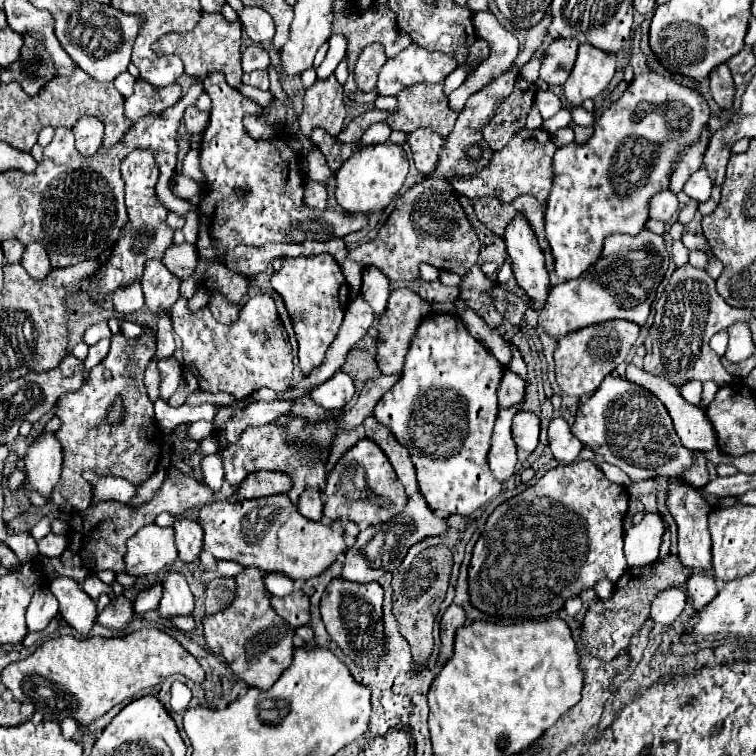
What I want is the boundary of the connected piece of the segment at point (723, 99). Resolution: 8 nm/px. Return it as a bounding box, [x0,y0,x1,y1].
[708,64,734,108]

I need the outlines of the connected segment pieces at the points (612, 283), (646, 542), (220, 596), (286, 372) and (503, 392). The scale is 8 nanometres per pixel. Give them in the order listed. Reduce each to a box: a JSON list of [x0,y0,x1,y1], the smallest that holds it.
[[526,230,668,338],[624,512,664,566],[206,578,236,614],[172,294,292,398],[498,370,524,408]]

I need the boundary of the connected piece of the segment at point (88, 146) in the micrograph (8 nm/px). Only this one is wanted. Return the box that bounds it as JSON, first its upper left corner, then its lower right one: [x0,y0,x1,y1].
[72,116,104,156]

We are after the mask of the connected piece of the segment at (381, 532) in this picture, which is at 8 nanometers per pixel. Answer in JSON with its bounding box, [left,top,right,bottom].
[342,492,448,582]

